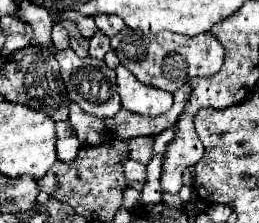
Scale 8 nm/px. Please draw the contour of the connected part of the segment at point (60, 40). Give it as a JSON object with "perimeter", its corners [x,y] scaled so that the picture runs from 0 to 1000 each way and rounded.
{"perimeter":[[[208,108],[201,117],[201,197],[224,215],[224,224],[255,224],[263,215],[263,143],[239,108]]]}

